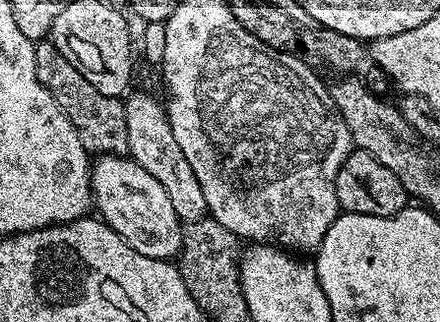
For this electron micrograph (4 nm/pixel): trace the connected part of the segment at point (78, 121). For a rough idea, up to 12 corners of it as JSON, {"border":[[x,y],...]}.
{"border":[[49,39],[35,75],[90,155],[128,154],[125,102]]}

